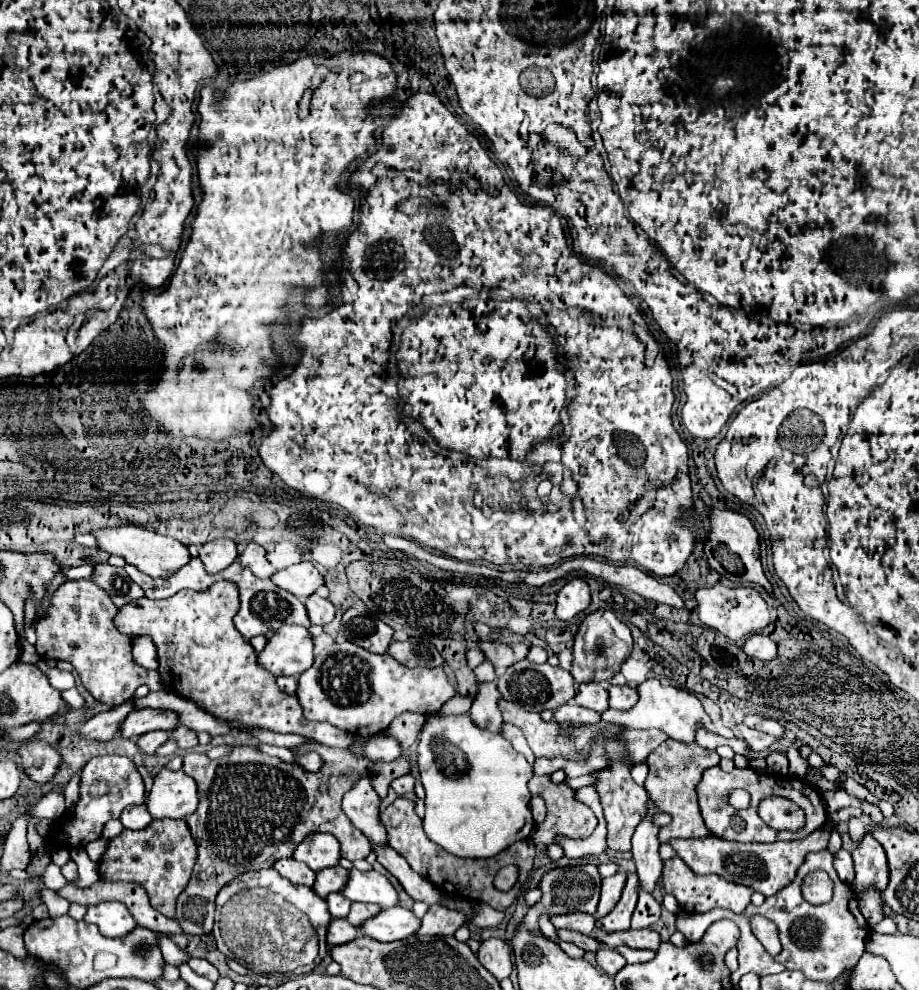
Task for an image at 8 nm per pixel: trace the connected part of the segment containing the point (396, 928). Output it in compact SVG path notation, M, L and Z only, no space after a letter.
M400 905L384 909L376 919L370 919L362 933L376 939L376 941L402 941L416 935L420 929L420 919Z

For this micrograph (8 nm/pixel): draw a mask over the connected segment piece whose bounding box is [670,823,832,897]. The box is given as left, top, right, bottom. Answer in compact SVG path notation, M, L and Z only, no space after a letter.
M826 823L824 827L816 829L812 835L800 841L774 841L774 843L736 843L724 841L720 837L708 835L704 839L674 839L670 845L676 849L678 857L696 873L696 875L720 875L726 881L734 881L746 885L762 895L774 895L782 887L786 887L806 859L810 851L820 851L828 847L828 835L832 825Z

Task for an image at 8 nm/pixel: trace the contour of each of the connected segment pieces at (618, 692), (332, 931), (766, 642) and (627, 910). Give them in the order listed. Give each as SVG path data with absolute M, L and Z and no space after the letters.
M612 685L612 687L608 689L608 693L610 693L610 701L608 701L608 705L610 705L612 709L628 711L628 709L632 709L632 707L636 705L636 701L638 701L637 689L628 687L628 685L624 685L624 687L620 687L620 685Z
M334 919L328 927L328 945L334 947L334 945L344 945L344 943L350 943L352 939L358 937L358 929L352 927L346 919Z
M752 635L744 643L744 653L754 659L760 659L760 661L772 661L778 657L778 647L766 635Z
M628 873L628 881L626 881L626 887L622 891L618 905L606 917L598 919L596 927L604 929L604 931L630 929L630 917L632 917L632 911L634 911L636 901L638 901L638 889L640 889L638 877L634 873Z

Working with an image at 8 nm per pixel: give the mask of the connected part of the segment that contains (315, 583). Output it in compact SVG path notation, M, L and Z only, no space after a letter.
M302 561L298 565L292 565L274 573L272 581L302 601L306 601L318 587L324 585L324 577L308 561Z

